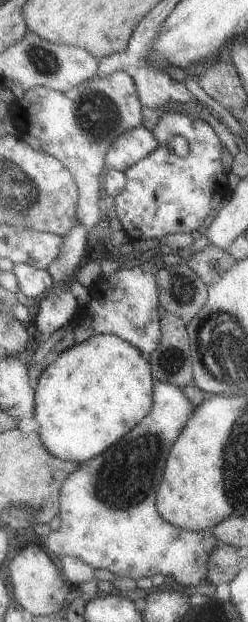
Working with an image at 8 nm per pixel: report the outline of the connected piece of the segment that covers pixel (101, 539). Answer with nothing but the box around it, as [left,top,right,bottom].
[40,381,220,591]

